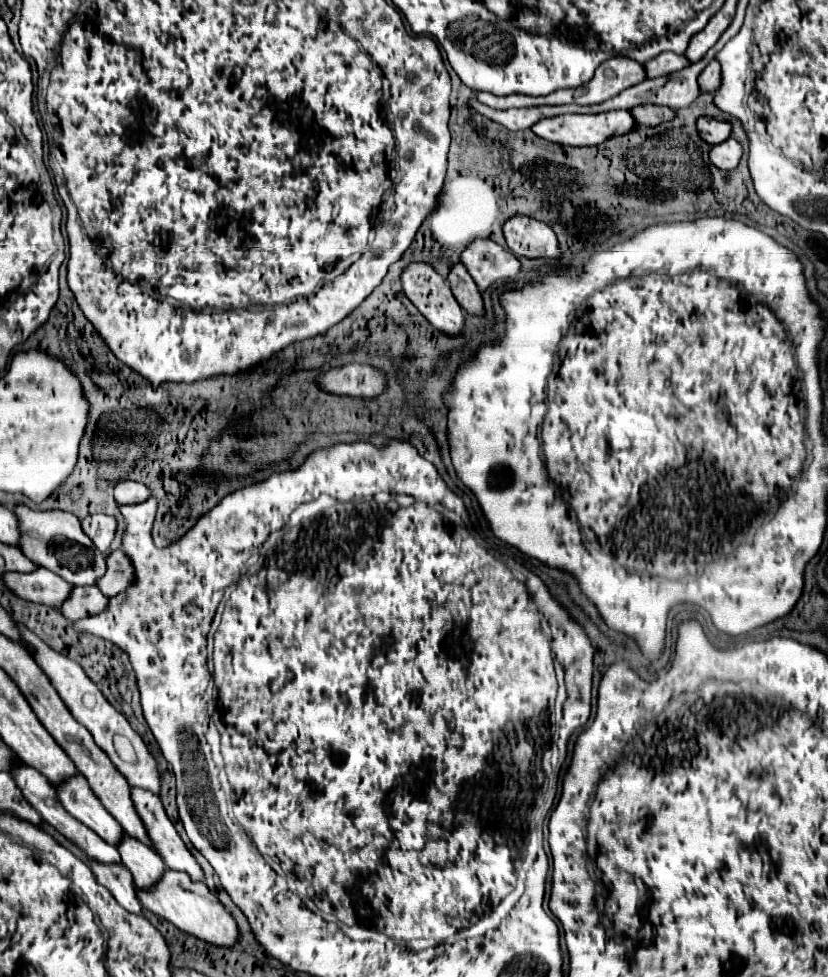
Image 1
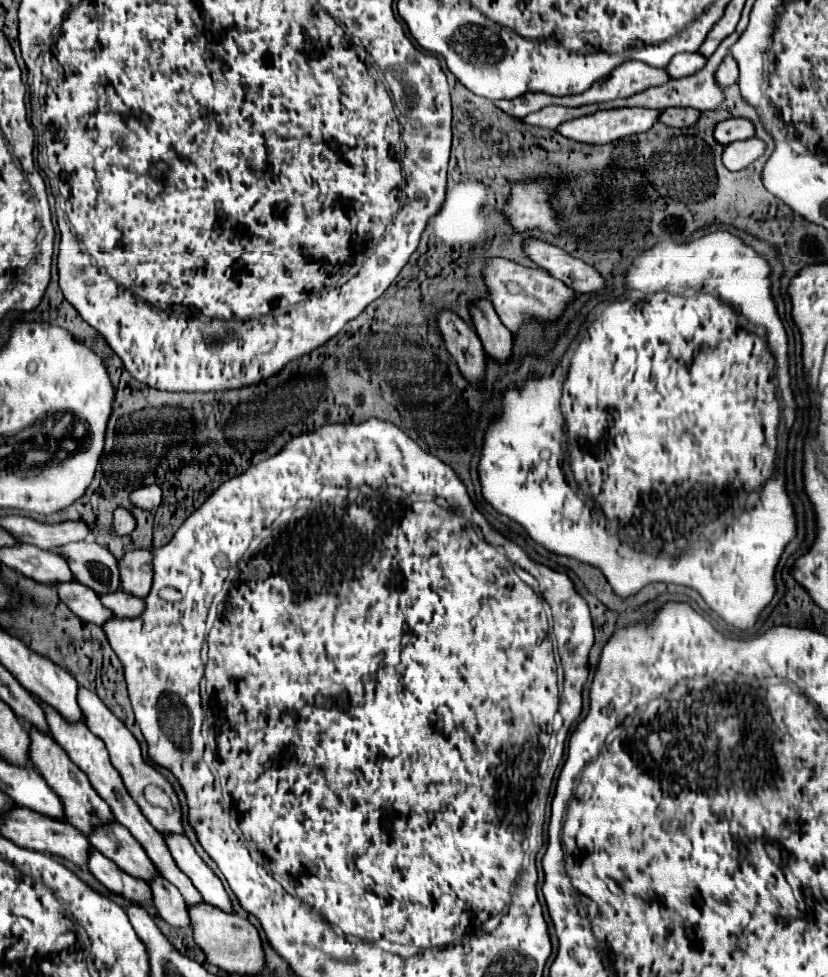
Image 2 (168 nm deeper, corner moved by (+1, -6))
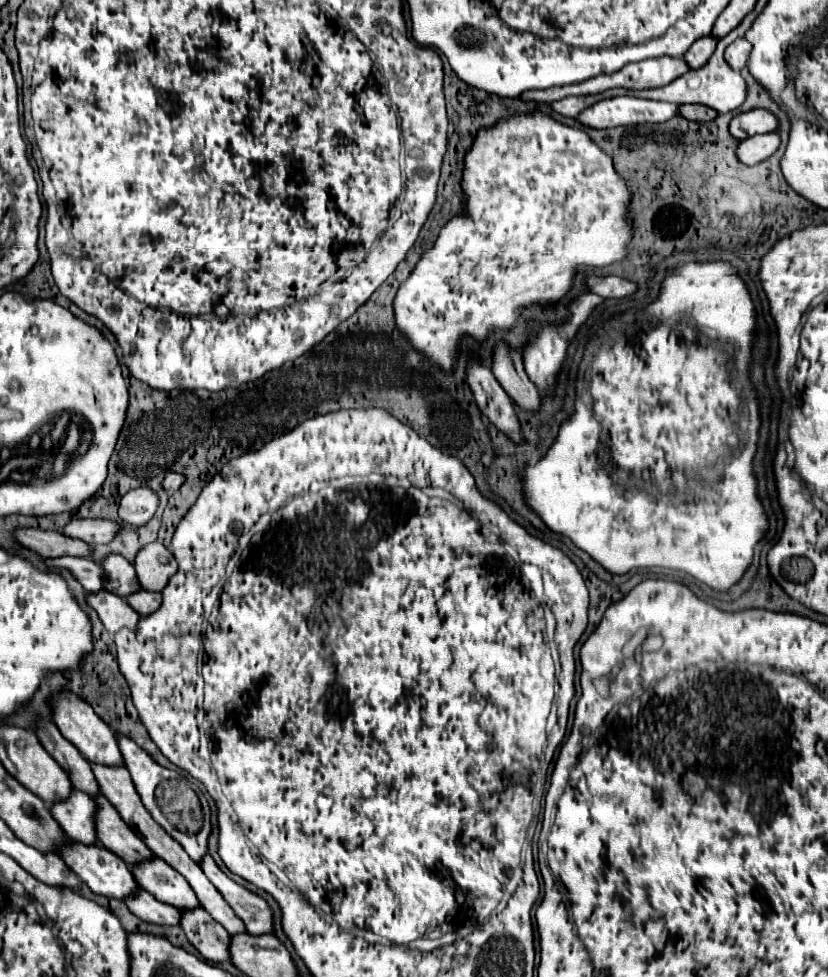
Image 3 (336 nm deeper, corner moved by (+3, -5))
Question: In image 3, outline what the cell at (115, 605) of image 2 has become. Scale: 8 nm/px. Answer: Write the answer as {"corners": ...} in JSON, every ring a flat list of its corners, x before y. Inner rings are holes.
{"corners":[[140,589,136,595,128,597,128,603,132,603,132,607,136,607,136,611,140,611,140,615,150,615,154,613,160,603,162,603,162,593,158,591,144,591]]}

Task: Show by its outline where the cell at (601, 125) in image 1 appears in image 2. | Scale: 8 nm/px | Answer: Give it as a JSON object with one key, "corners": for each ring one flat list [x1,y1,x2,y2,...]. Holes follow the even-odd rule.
{"corners":[[614,108,598,110,596,114,582,116,560,124,556,130,564,138,584,144,608,144,632,134,640,134,652,128,658,120,658,110,648,108]]}

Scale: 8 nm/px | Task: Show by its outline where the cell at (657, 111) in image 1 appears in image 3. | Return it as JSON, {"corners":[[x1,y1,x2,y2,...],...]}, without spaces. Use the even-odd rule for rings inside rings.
{"corners":[[680,105,680,115,690,121,712,121,718,117,718,111,706,105]]}

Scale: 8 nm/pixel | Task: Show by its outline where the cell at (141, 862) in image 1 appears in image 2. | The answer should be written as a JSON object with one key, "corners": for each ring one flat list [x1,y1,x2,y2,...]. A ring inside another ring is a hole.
{"corners":[[154,876,152,880,148,880,148,886,152,888,152,904,158,910,162,920,166,920,168,924,178,926,178,928,190,926,186,902,184,902,182,894,178,892,178,888,174,888,162,876]]}

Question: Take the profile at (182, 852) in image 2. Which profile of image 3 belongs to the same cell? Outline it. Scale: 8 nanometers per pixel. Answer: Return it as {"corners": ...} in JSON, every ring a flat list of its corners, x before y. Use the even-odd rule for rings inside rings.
{"corners":[[210,855,204,857,200,865,204,867,204,873,208,873,208,879,212,879,212,883,224,895,228,905,246,923,246,929,250,935,266,935,266,933,274,931,274,927,272,927,274,915,272,915,272,909,266,903,266,899,262,899,254,891,232,881]]}

